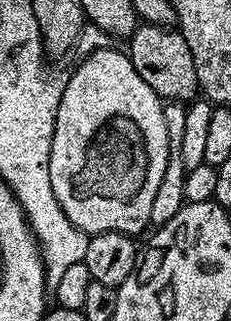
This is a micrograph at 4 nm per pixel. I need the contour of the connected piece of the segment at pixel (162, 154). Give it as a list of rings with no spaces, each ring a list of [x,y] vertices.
[[[106,45],[88,52],[84,58],[61,89],[51,141],[51,189],[55,189],[55,197],[59,197],[59,205],[71,225],[86,235],[114,231],[137,237],[144,227],[150,226],[151,204],[155,193],[159,193],[163,173],[167,173],[169,138],[163,100],[135,73],[135,65],[131,65],[124,50],[116,51],[112,45]]]

